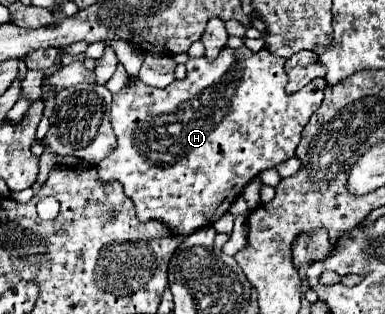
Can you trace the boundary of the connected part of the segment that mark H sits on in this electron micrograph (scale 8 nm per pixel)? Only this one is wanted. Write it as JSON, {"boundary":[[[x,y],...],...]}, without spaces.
{"boundary":[[[243,46],[239,50],[223,48],[213,62],[205,56],[189,58],[187,78],[175,80],[167,88],[151,88],[135,78],[131,86],[113,94],[111,124],[117,136],[117,146],[97,164],[99,180],[121,182],[125,196],[133,200],[141,222],[159,220],[179,236],[189,236],[199,228],[215,224],[229,212],[229,206],[253,178],[295,156],[305,124],[323,102],[323,90],[327,86],[323,78],[315,78],[297,94],[285,94],[287,74],[283,64],[283,58],[265,48],[253,54]]]}

